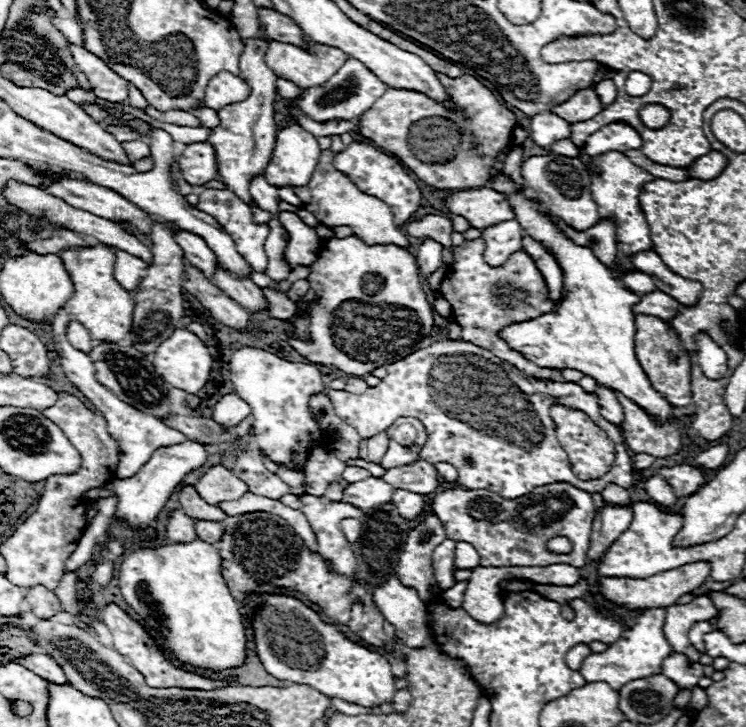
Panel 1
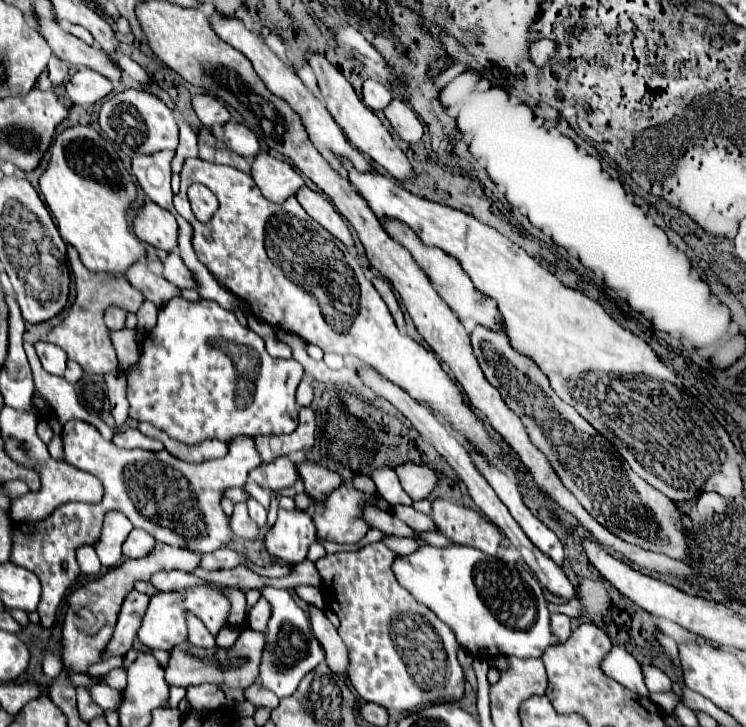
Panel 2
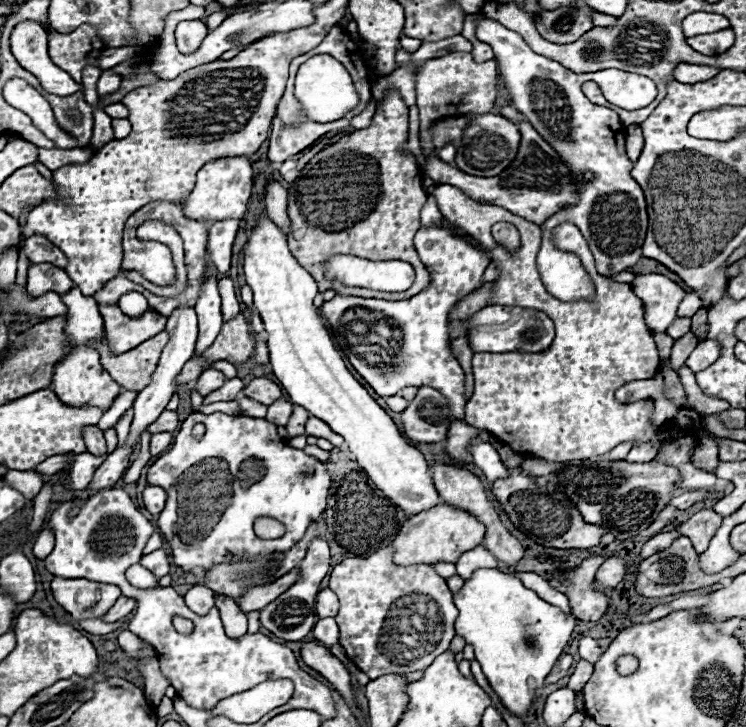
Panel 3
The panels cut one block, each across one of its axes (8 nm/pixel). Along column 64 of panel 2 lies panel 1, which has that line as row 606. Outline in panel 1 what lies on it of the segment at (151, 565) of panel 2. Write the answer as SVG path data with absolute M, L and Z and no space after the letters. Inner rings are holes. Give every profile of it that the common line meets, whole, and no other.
M698 562L698 564L684 564L674 570L666 570L660 574L654 574L650 578L600 578L598 592L612 604L626 608L626 610L646 610L646 608L666 608L676 604L676 600L682 594L692 592L698 588L710 572L710 564Z

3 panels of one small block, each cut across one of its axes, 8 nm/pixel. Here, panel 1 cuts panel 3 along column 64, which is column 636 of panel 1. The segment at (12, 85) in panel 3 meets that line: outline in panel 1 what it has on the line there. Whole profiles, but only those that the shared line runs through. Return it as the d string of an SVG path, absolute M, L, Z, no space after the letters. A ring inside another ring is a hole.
M614 122L610 126L602 128L602 132L588 136L584 148L586 148L588 156L600 156L610 150L626 152L626 150L634 150L640 146L642 146L642 138L638 132L634 132L634 128L630 128L628 124L622 124L622 122Z

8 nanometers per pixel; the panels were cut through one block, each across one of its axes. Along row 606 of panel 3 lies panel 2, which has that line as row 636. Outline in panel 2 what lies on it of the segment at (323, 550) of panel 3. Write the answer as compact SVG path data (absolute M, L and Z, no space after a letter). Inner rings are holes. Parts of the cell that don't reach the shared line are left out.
M264 586L262 596L270 602L272 614L266 628L266 644L264 644L264 654L260 660L258 684L274 692L278 698L286 698L294 694L296 686L300 684L300 678L304 678L304 674L314 670L324 660L324 650L320 648L318 640L314 638L310 630L310 620L306 612L292 600L288 590Z

